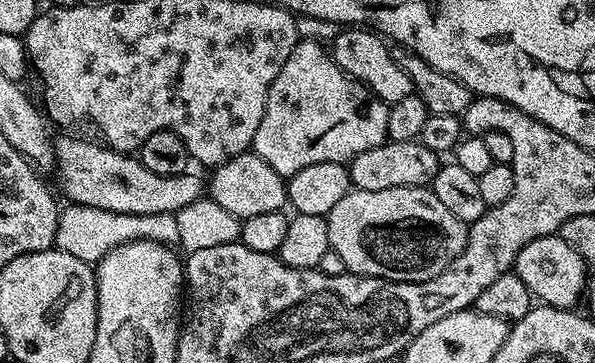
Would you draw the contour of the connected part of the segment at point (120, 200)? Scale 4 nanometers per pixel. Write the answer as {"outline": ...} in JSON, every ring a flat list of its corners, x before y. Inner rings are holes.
{"outline":[[63,134,53,144,53,160,59,164,59,184,68,201,109,210,116,217,163,216,180,212,189,202,200,199,199,180,191,170,176,176,153,174,134,155,114,152,102,143,74,140,74,135]]}

